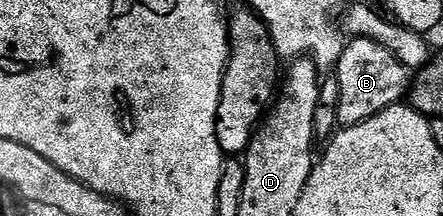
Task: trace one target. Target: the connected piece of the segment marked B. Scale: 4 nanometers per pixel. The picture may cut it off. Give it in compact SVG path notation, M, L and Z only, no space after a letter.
M361 36L349 39L344 46L334 69L338 82L339 99L337 104L337 122L340 128L349 128L372 120L379 112L386 112L390 106L401 103L410 92L410 70L386 46L370 42L370 38Z

